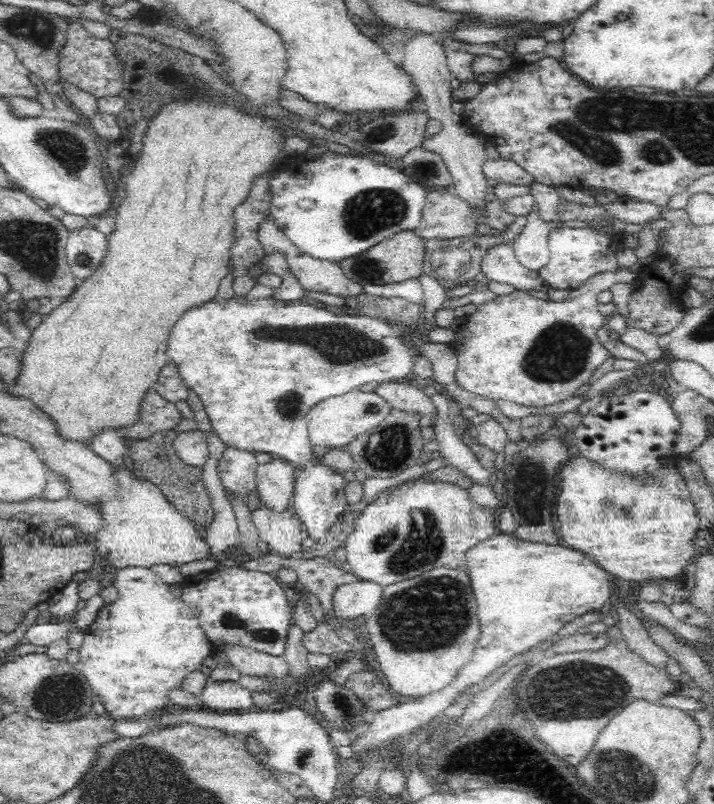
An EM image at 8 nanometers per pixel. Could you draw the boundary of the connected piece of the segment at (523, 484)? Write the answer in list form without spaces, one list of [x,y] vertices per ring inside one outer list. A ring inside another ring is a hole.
[[[550,436],[548,440],[529,440],[507,464],[504,479],[504,502],[513,515],[516,524],[515,535],[522,540],[538,541],[546,544],[558,544],[554,532],[555,519],[552,511],[556,509],[556,480],[560,469],[570,458],[570,450],[562,436]],[[559,468],[559,469],[558,469]]]

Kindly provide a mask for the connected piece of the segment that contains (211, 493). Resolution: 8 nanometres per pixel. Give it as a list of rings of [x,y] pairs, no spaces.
[[[210,427],[206,430],[206,443],[209,447],[209,457],[201,466],[203,487],[210,498],[210,507],[214,511],[214,518],[205,526],[208,546],[212,548],[212,555],[224,552],[230,546],[240,544],[240,528],[236,522],[231,500],[224,490],[220,477],[217,475],[217,460],[224,451],[225,443],[218,437],[216,430]]]

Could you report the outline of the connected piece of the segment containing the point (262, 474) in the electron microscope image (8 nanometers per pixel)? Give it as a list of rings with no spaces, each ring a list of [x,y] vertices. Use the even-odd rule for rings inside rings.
[[[280,458],[259,464],[256,470],[258,498],[261,506],[276,513],[286,513],[290,508],[294,484],[293,466]]]

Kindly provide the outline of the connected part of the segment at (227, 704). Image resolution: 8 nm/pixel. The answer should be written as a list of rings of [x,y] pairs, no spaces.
[[[237,681],[210,682],[202,689],[200,698],[212,710],[248,712],[253,705],[251,692]]]

